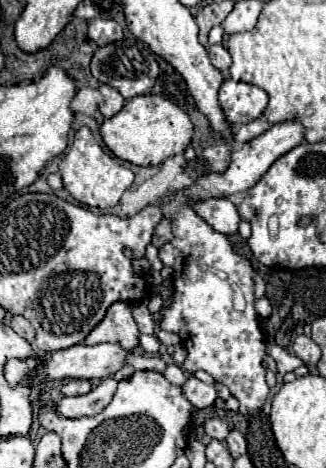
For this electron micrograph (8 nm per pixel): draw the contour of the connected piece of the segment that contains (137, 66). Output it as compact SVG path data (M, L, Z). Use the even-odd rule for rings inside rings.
M127 37L123 41L99 47L97 53L93 55L93 61L91 61L91 73L101 83L119 89L119 93L125 99L131 99L131 97L145 95L151 91L151 87L155 85L155 81L159 77L159 63L155 59L155 53L147 45L143 45L135 37Z

